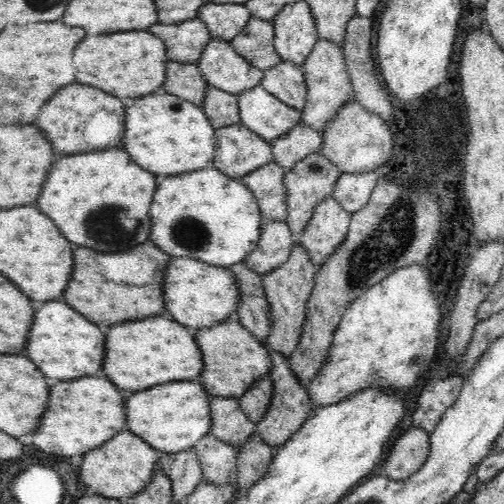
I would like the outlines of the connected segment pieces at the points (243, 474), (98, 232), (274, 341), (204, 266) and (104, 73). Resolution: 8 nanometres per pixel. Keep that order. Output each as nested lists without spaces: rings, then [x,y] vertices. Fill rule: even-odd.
[[[252,433],[249,440],[242,443],[237,451],[238,474],[235,497],[244,496],[249,488],[269,471],[274,448],[262,442],[258,433]]]
[[[114,147],[87,153],[74,153],[64,158],[58,156],[58,160],[48,171],[34,206],[53,220],[71,243],[102,252],[127,251],[149,240],[150,207],[159,178],[131,160],[126,151]]]
[[[299,242],[293,244],[288,258],[284,264],[281,264],[281,267],[262,275],[261,279],[271,308],[269,312],[271,329],[266,338],[267,344],[270,349],[290,358],[294,350],[298,348],[298,339],[302,334],[306,318],[306,303],[312,292],[315,274],[319,267],[312,262],[308,251]]]
[[[170,257],[163,282],[165,314],[185,326],[190,333],[213,327],[217,322],[235,317],[240,300],[237,280],[225,267],[218,267],[190,257]]]
[[[147,30],[102,33],[88,36],[72,54],[76,66],[76,82],[88,84],[117,98],[127,100],[154,94],[163,90],[168,62],[163,40]]]

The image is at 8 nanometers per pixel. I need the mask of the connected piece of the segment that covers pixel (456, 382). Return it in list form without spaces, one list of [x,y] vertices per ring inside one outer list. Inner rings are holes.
[[[450,375],[443,380],[430,379],[416,400],[412,412],[414,427],[434,432],[442,415],[455,403],[463,387],[464,375]]]

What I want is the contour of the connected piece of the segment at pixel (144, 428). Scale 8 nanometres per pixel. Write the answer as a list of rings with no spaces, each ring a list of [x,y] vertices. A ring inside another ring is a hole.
[[[197,380],[170,381],[129,393],[125,400],[127,429],[160,452],[175,453],[194,447],[211,430],[209,396]]]

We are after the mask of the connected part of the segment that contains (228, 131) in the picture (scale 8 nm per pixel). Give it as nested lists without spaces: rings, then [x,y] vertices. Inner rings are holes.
[[[241,123],[216,129],[213,166],[237,179],[275,161],[272,146]]]

